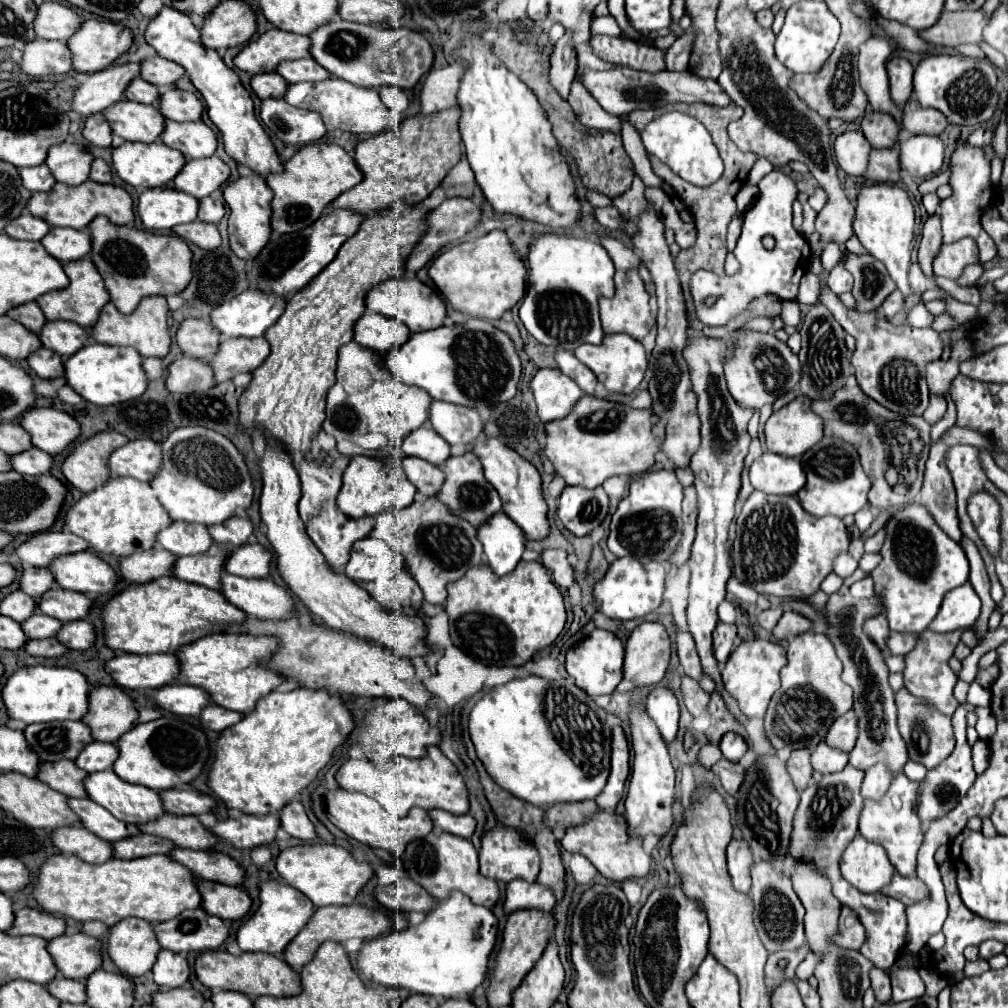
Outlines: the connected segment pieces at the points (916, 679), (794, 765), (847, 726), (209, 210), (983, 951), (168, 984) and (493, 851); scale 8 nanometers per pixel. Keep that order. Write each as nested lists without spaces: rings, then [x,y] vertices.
[[[924,630],[918,636],[918,642],[914,646],[912,652],[906,654],[906,668],[904,668],[904,686],[920,698],[926,698],[932,706],[936,706],[940,712],[944,712],[946,716],[952,716],[954,710],[958,708],[958,702],[952,696],[954,684],[956,684],[956,674],[950,670],[948,660],[954,654],[954,648],[960,642],[964,630],[956,630],[956,632],[946,632],[946,634],[938,634],[932,630]]]
[[[802,748],[802,750],[792,750],[788,762],[786,762],[786,770],[792,776],[796,788],[806,788],[806,784],[812,778],[812,766],[810,766],[810,750]]]
[[[846,712],[844,716],[840,716],[832,728],[828,730],[824,742],[832,748],[838,748],[842,752],[850,752],[854,748],[856,742],[856,716],[854,712]]]
[[[208,196],[204,200],[200,200],[200,210],[198,210],[198,218],[202,222],[212,222],[212,224],[218,224],[224,216],[224,204],[220,198],[214,198],[214,196]]]
[[[986,940],[980,946],[978,946],[978,958],[982,960],[990,960],[992,956],[1004,952],[1004,944],[996,942],[996,940]]]
[[[162,950],[158,954],[158,960],[152,968],[152,978],[158,986],[164,988],[180,988],[190,978],[190,966],[188,960],[182,954]]]
[[[496,826],[482,836],[482,848],[478,858],[480,858],[480,872],[504,884],[510,882],[512,878],[524,878],[528,882],[534,882],[540,872],[540,854],[536,846],[516,828],[508,826]]]

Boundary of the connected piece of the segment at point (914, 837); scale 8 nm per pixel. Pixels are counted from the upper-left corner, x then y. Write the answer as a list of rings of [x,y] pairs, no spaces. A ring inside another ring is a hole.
[[[900,772],[900,776],[894,776],[894,780],[892,780],[888,796],[884,796],[884,800],[880,800],[880,804],[866,800],[866,806],[860,814],[860,834],[870,842],[880,844],[888,852],[890,862],[894,864],[898,874],[902,874],[902,876],[916,874],[916,856],[924,842],[924,832],[920,828],[920,818],[916,812],[918,786],[920,786],[920,782],[914,782],[906,774]]]

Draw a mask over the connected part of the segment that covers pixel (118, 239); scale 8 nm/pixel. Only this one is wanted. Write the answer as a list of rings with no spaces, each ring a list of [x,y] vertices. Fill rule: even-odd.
[[[98,216],[96,220],[92,220],[88,230],[92,236],[90,258],[96,264],[98,272],[102,274],[104,284],[112,296],[112,302],[116,304],[116,308],[120,312],[130,314],[136,310],[136,306],[142,298],[156,296],[156,294],[160,294],[160,296],[178,294],[190,284],[190,280],[192,280],[192,250],[188,248],[188,244],[182,238],[168,236],[168,234],[152,234],[146,230],[138,230],[134,226],[116,226],[106,216]]]

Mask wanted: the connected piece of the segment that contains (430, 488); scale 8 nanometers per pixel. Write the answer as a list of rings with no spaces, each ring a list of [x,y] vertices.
[[[402,458],[396,462],[398,466],[404,468],[408,480],[418,488],[420,494],[424,496],[436,496],[438,490],[444,484],[444,472],[440,470],[440,466],[428,464],[426,460],[420,458]]]

